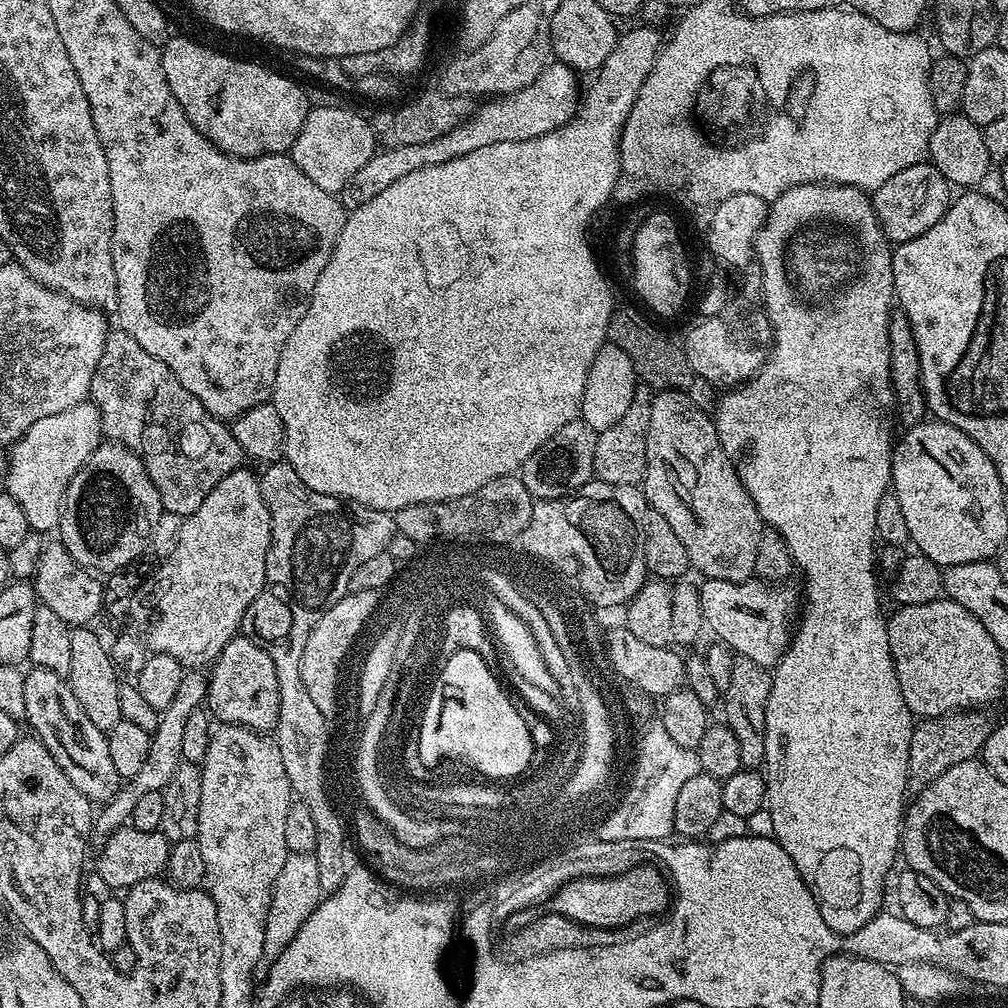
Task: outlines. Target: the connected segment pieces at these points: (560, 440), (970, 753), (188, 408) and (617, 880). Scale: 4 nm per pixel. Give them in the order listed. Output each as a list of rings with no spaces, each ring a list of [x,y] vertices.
[[[577,418],[571,420],[554,438],[550,438],[541,448],[534,450],[522,469],[522,479],[530,494],[548,500],[563,500],[579,492],[583,484],[593,479],[592,459],[597,433]]]
[[[961,710],[951,712],[945,716],[929,716],[921,719],[912,729],[910,738],[910,758],[908,759],[908,791],[915,794],[921,792],[934,778],[938,778],[950,766],[958,766],[958,762],[975,760],[984,751],[984,743],[994,727],[993,721],[988,721],[984,717],[985,713],[980,710]]]
[[[109,331],[102,358],[98,358],[98,370],[94,370],[94,378],[90,382],[90,400],[98,406],[98,414],[102,414],[104,436],[111,443],[126,446],[138,454],[142,466],[146,466],[146,474],[150,474],[150,482],[154,482],[158,490],[161,509],[167,515],[169,512],[172,516],[183,518],[194,514],[194,510],[202,506],[206,494],[210,494],[210,490],[214,490],[226,474],[238,470],[245,463],[244,451],[238,442],[234,442],[231,427],[211,416],[206,406],[202,406],[202,402],[198,402],[198,398],[194,398],[194,394],[190,394],[178,378],[174,378],[171,370],[158,362],[158,358],[146,354],[146,350],[142,350],[130,334]]]
[[[643,862],[617,876],[583,876],[566,882],[553,894],[550,908],[553,913],[585,928],[623,929],[624,924],[658,915],[664,907],[665,911],[669,904],[670,884],[665,873],[655,863]]]

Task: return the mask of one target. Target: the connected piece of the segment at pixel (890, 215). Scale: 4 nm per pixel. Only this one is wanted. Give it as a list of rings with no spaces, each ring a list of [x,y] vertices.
[[[927,161],[908,166],[876,188],[871,195],[872,204],[889,241],[894,244],[909,241],[934,226],[949,206],[948,191],[950,185],[945,176]]]

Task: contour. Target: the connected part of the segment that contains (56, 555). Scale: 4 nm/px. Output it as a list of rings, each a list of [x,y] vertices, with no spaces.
[[[59,542],[45,543],[41,547],[40,557],[36,560],[34,587],[37,601],[43,607],[54,610],[54,614],[58,614],[58,618],[62,618],[62,622],[69,626],[91,625],[91,620],[101,615],[104,607],[104,584],[101,577],[74,562],[66,546]]]

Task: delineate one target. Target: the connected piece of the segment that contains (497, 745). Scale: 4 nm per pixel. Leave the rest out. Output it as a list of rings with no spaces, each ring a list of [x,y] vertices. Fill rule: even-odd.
[[[460,649],[456,653],[458,658],[452,660],[444,677],[438,678],[438,684],[428,703],[428,716],[422,720],[421,737],[418,738],[421,757],[432,766],[439,765],[439,760],[461,760],[462,763],[477,768],[482,775],[489,776],[487,779],[492,782],[508,782],[523,776],[534,747],[529,730],[515,710],[513,697],[504,693],[503,686],[496,681],[496,676],[483,655],[472,649]]]

